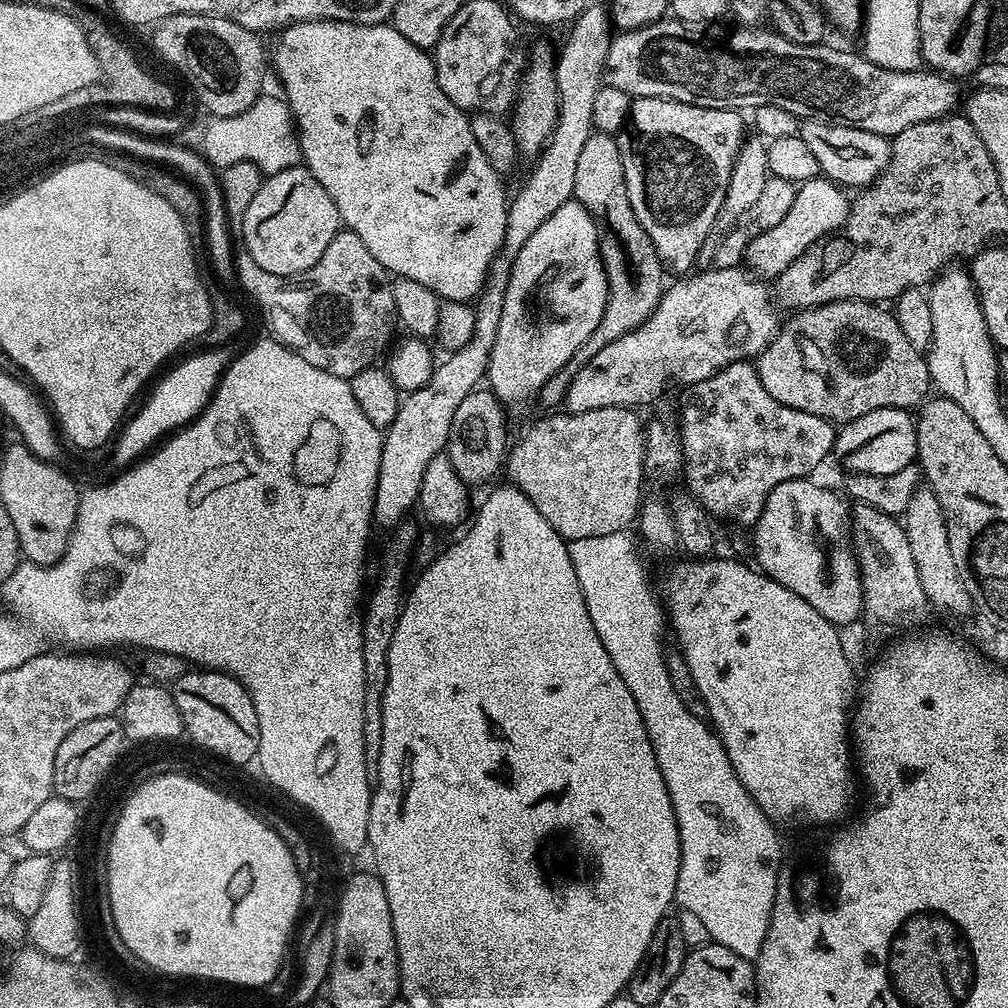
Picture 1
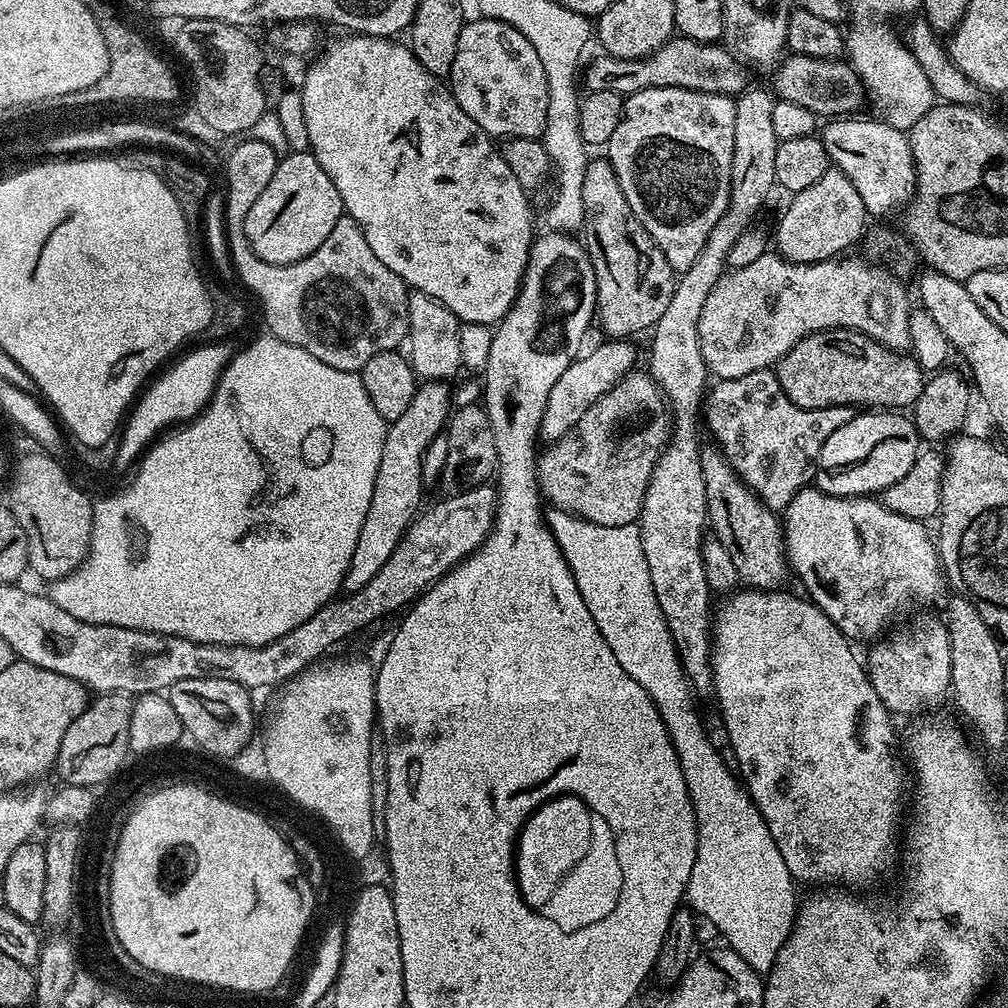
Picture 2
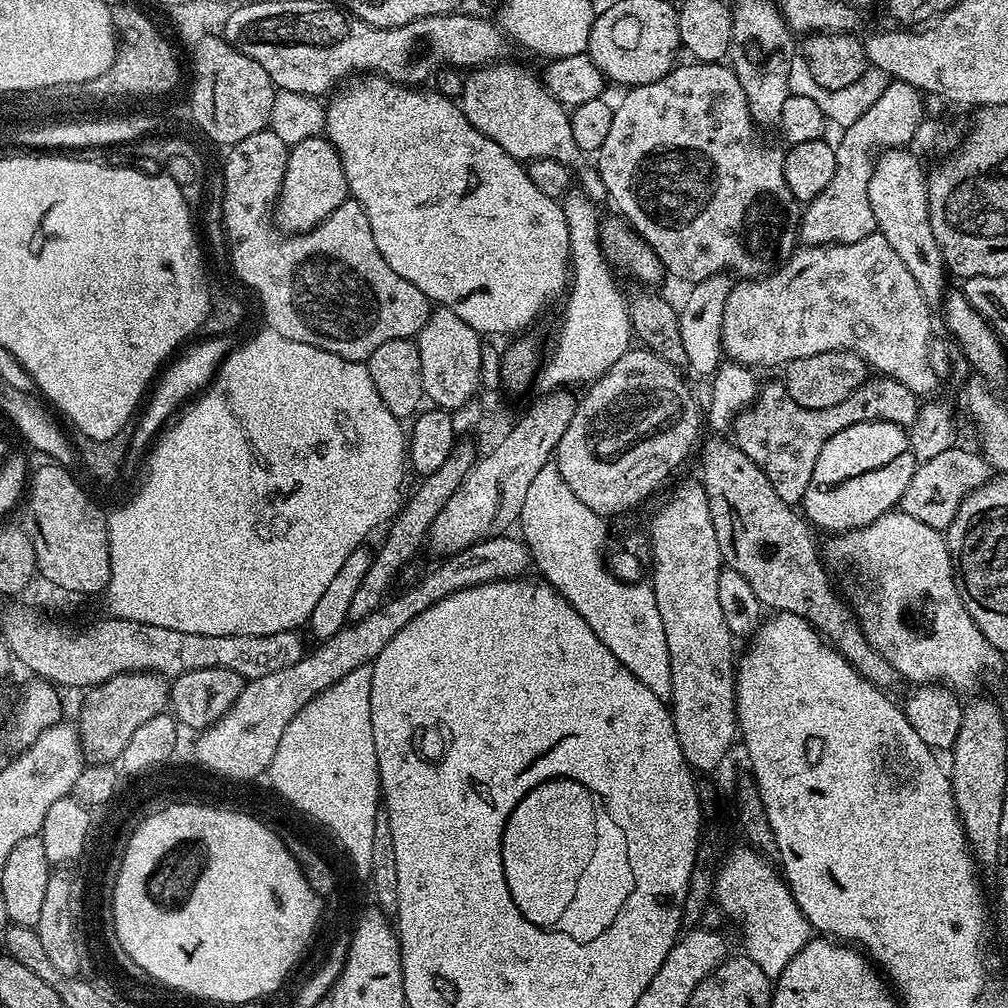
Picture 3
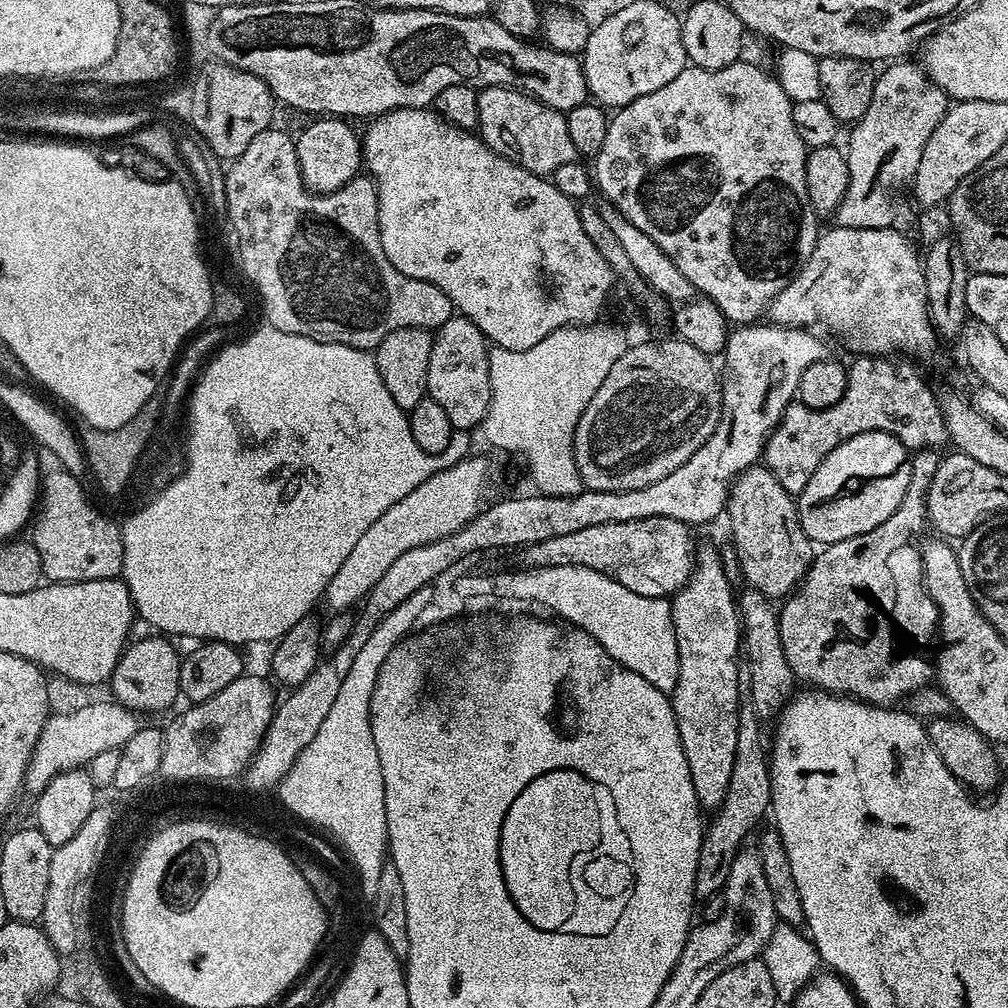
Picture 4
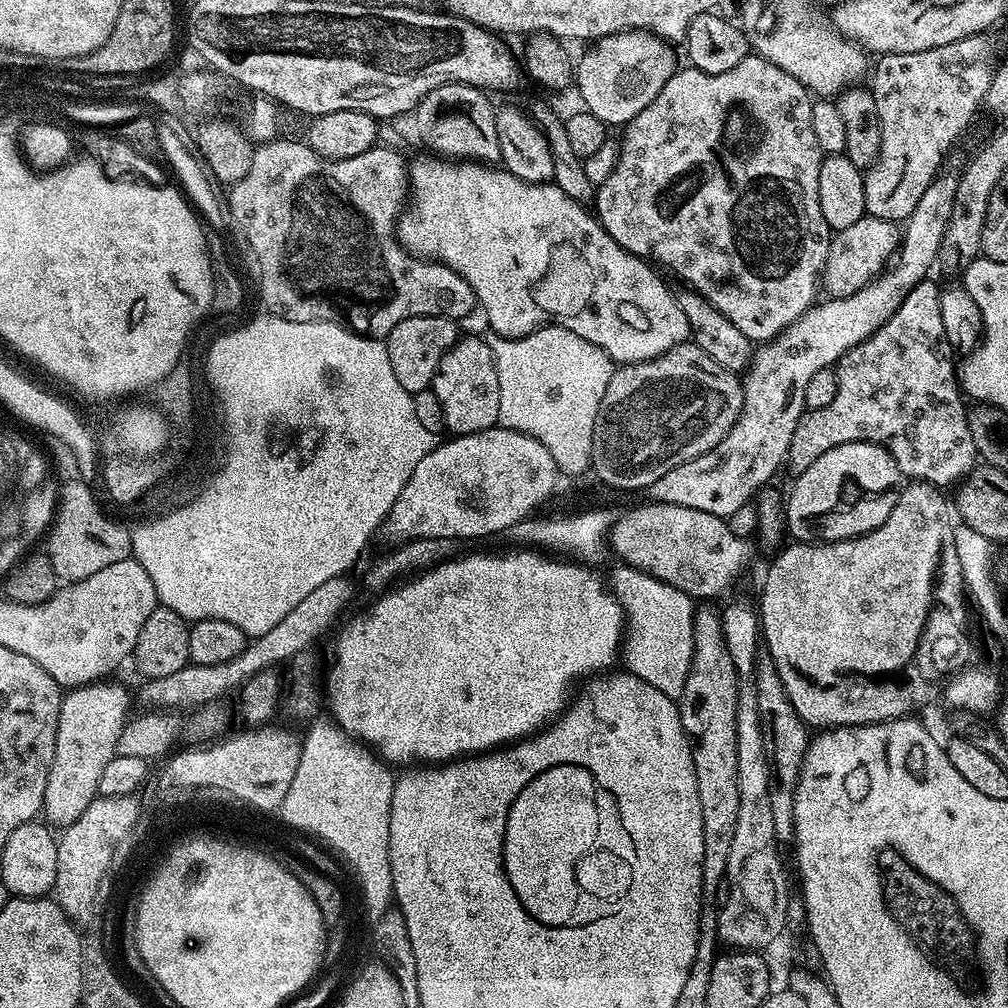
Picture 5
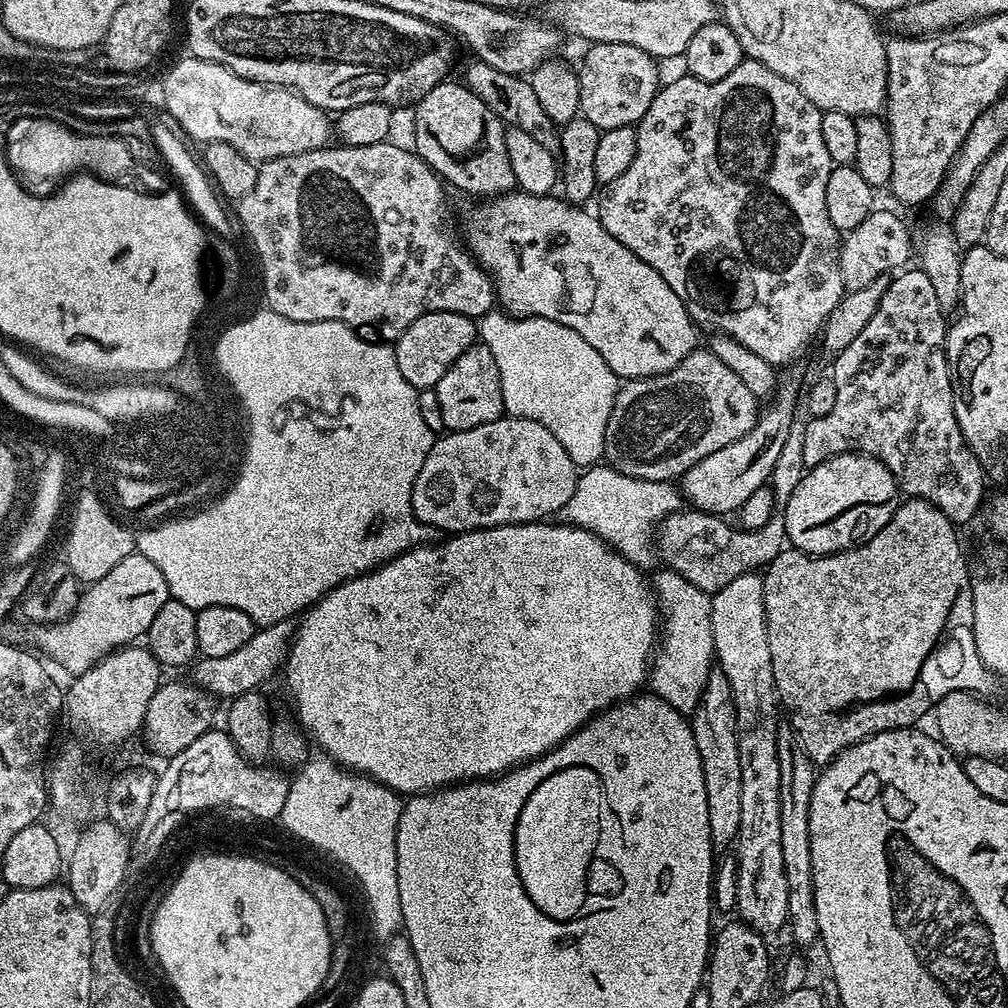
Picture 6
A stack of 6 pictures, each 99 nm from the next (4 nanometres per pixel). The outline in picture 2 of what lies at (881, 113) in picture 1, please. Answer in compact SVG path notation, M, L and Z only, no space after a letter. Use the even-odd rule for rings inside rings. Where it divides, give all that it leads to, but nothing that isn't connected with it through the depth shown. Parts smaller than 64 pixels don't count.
M673 38L667 40L661 48L653 50L649 56L643 56L641 60L623 60L600 54L597 60L592 60L589 64L587 61L582 72L582 84L583 87L585 84L588 92L610 90L631 94L647 88L678 86L686 90L717 92L735 98L749 87L747 74L749 75L745 65L719 43L703 44L697 40ZM788 54L781 59L775 69L770 88L779 99L786 102L798 102L798 106L806 106L806 110L815 112L820 118L844 118L860 103L866 100L866 89L860 82L860 76L851 63L843 59L823 60Z

